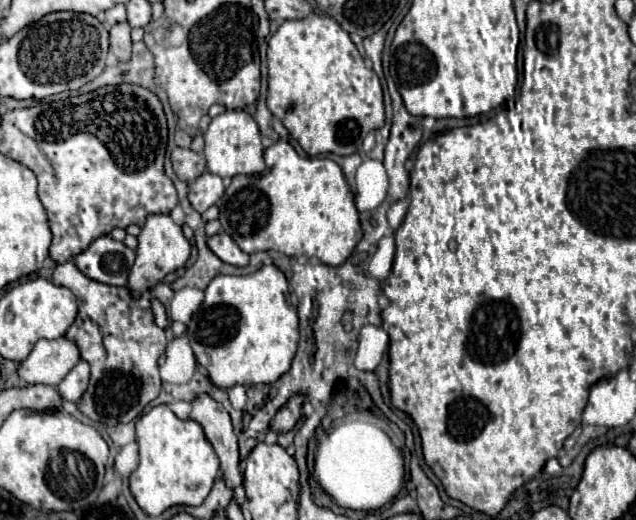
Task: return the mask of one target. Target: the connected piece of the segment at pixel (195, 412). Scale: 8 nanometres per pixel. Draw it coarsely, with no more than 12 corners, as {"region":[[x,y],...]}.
{"region":[[207,394],[191,402],[229,488],[243,484],[237,436],[227,410]]}

